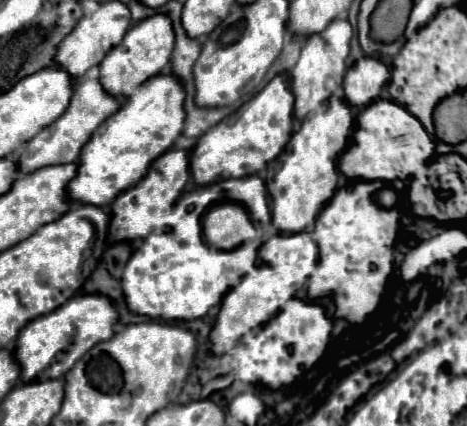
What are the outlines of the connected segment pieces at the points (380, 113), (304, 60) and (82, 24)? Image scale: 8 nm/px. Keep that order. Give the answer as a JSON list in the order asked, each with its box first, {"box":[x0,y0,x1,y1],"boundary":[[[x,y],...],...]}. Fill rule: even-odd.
[{"box":[337,99,435,181],"boundary":[[[377,99],[357,113],[351,145],[339,155],[337,167],[349,179],[395,181],[413,171],[413,165],[423,165],[435,155],[435,143],[423,125],[391,99]]]},{"box":[289,19,353,119],"boundary":[[[347,19],[333,21],[323,33],[315,33],[305,39],[301,57],[293,71],[289,73],[289,85],[295,95],[293,105],[293,117],[305,119],[311,111],[327,103],[331,97],[339,97],[343,93],[343,73],[345,73],[345,61],[349,55],[349,39],[353,35],[353,29]]]},{"box":[53,1,131,79],"boundary":[[[107,1],[107,3],[101,3],[99,9],[89,15],[89,17],[83,17],[75,29],[57,45],[57,51],[55,51],[55,57],[53,57],[53,63],[59,65],[59,69],[67,71],[71,75],[71,79],[79,79],[83,77],[91,67],[99,65],[101,59],[115,47],[119,45],[119,41],[123,39],[125,31],[131,27],[131,13],[127,9],[127,5],[123,5],[121,1]]]}]

